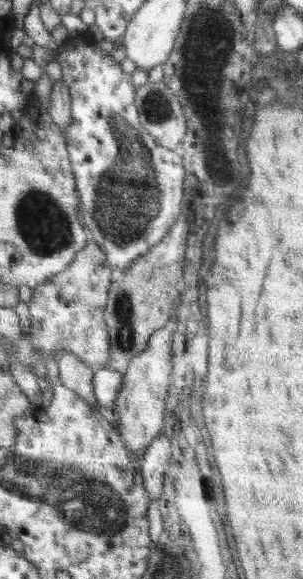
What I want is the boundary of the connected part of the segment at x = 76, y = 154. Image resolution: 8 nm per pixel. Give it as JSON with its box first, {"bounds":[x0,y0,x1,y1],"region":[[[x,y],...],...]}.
{"bounds":[56,41,185,275],"region":[[[75,41],[69,49],[63,49],[61,55],[57,55],[56,61],[59,63],[62,69],[62,80],[64,84],[69,88],[70,102],[72,105],[72,121],[69,127],[66,127],[66,150],[69,154],[69,159],[75,175],[77,194],[79,194],[79,207],[82,225],[89,229],[90,235],[97,242],[97,246],[101,249],[101,252],[106,257],[106,262],[113,270],[115,275],[119,272],[124,272],[132,261],[135,261],[139,256],[145,255],[153,245],[157,245],[161,239],[164,239],[165,235],[171,226],[175,223],[179,211],[181,211],[181,205],[183,205],[183,179],[185,179],[185,171],[183,171],[183,159],[175,153],[175,151],[169,151],[169,149],[163,149],[159,147],[155,141],[151,141],[149,134],[141,127],[138,118],[138,111],[135,103],[136,89],[132,84],[131,75],[123,74],[121,70],[121,63],[115,63],[110,53],[98,48],[98,42],[93,45],[87,45],[87,43],[81,43],[81,41]]]}

